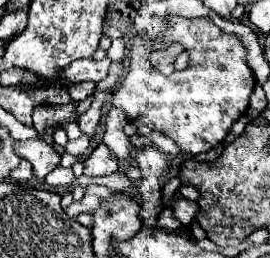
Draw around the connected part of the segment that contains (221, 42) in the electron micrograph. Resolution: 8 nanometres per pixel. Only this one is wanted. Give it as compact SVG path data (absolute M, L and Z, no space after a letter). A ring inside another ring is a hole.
M170 18L172 32L164 36L168 44L180 42L190 54L192 66L184 72L162 76L148 64L148 34L136 36L122 84L112 96L112 104L128 114L134 124L154 124L154 130L172 138L186 154L204 154L222 144L232 124L246 114L248 96L254 88L254 74L246 66L246 48L230 34L222 34L212 18Z

